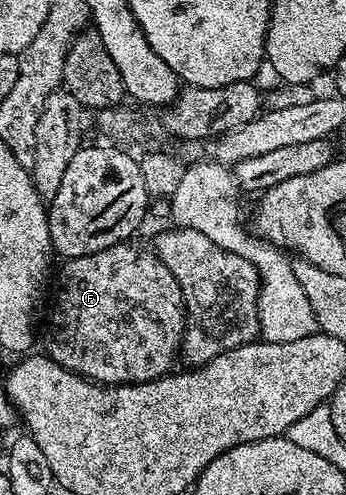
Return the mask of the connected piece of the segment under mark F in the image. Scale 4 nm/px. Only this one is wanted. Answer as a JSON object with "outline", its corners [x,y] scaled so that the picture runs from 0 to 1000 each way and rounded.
{"outline":[[[384,493],[324,495],[283,511],[202,519],[185,529],[188,537],[176,543],[176,586],[165,592],[165,618],[153,624],[153,642],[142,648],[142,665],[153,671],[153,683],[142,689],[136,717],[188,745],[202,745],[231,762],[254,762],[260,770],[277,770],[283,778],[399,778],[416,770],[445,770],[480,760],[503,743],[500,727],[514,727],[523,711],[523,687],[535,675],[535,606],[517,572],[506,556],[483,547],[483,539],[457,523],[451,511],[428,501],[405,503],[402,497]]]}

